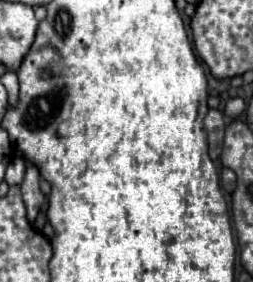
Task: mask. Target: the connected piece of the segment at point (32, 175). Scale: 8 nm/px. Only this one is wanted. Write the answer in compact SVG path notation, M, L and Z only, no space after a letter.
M28 165L26 167L26 175L24 175L24 181L20 185L20 191L22 191L22 197L24 197L24 205L26 205L26 211L28 211L28 221L32 223L40 211L40 205L44 201L44 195L38 187L38 181L40 181L40 173L38 173L38 167L34 165Z

